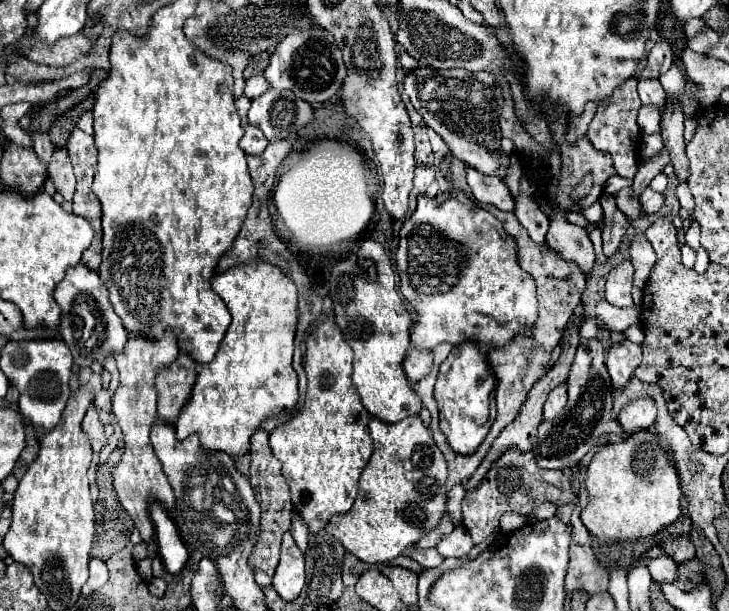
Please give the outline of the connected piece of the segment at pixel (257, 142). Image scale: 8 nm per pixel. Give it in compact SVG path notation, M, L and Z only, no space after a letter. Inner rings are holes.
M248 124L248 126L246 126L246 132L244 132L242 140L240 140L240 148L242 148L246 154L260 156L260 154L264 152L266 144L268 144L268 140L264 138L262 130L258 130L258 128L254 128L254 126Z

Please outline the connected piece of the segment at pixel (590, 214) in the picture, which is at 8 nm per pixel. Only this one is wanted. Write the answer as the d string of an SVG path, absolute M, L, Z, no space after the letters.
M594 202L592 206L588 206L582 214L590 220L590 224L602 224L602 220L604 220L604 212L602 212L600 202Z

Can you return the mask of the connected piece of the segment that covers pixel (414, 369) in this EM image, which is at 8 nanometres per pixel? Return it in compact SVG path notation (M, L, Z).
M410 346L408 352L406 352L406 358L404 358L402 366L404 366L408 382L416 384L418 380L422 380L430 372L430 368L432 368L432 352L418 350L418 348Z

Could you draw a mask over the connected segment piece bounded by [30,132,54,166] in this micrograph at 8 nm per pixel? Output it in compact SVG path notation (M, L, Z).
M30 132L30 136L32 136L32 140L34 140L34 152L36 152L36 156L48 166L48 164L50 164L50 156L52 156L52 152L54 152L54 146L52 146L48 134Z

